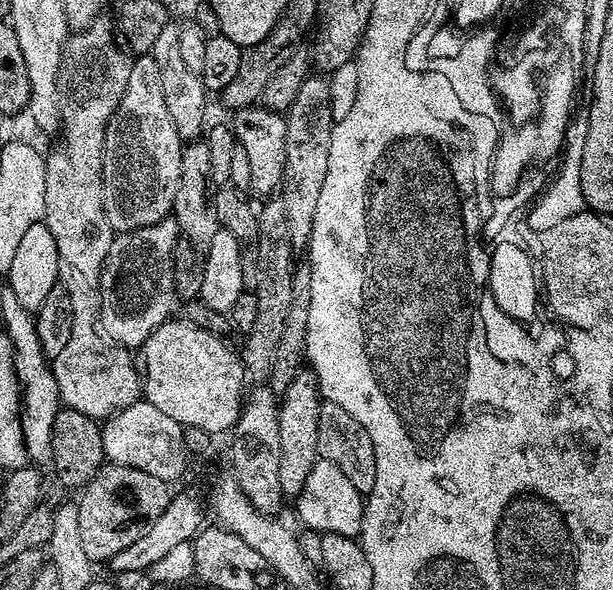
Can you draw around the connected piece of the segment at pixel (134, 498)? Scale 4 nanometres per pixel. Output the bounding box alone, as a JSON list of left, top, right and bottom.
[76,465,172,564]

